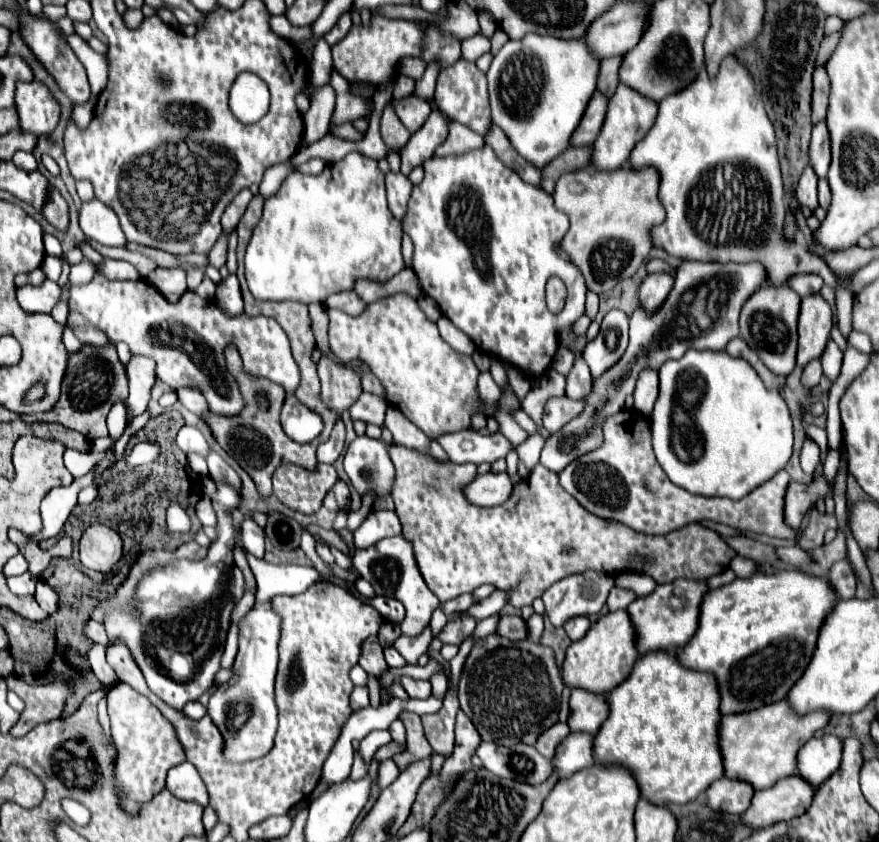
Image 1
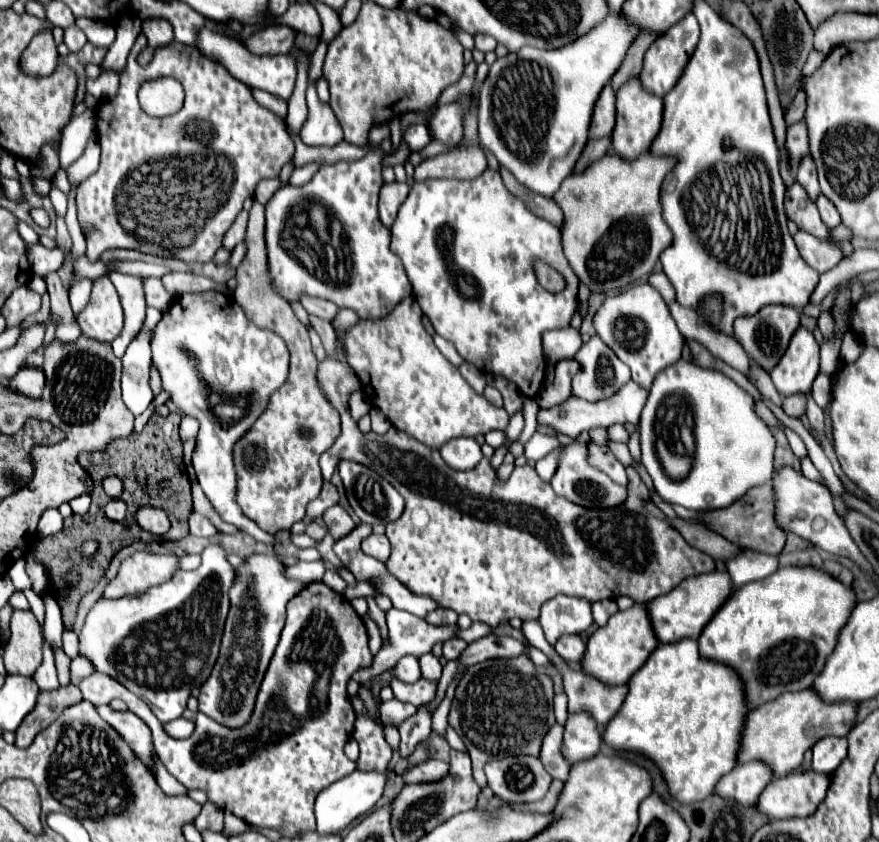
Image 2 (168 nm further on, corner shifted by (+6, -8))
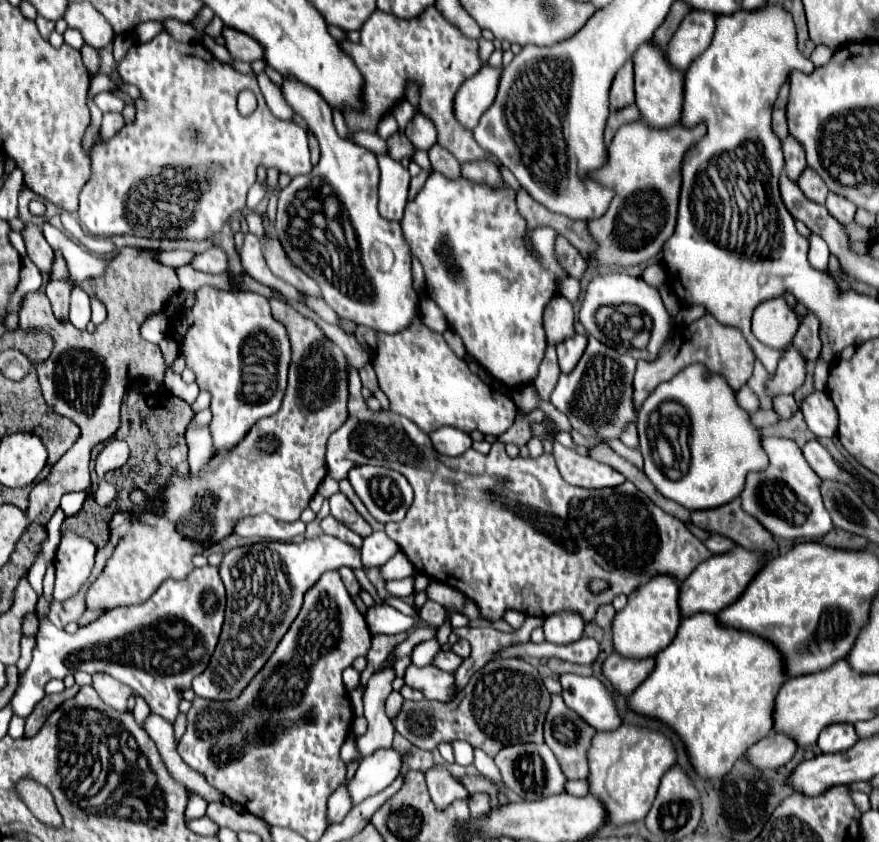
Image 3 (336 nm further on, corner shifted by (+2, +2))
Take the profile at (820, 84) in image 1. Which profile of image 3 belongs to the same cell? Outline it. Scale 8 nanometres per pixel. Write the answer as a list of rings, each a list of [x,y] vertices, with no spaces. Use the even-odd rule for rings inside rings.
[[[788,134],[782,140],[782,150],[784,150],[784,160],[786,160],[786,176],[796,182],[800,172],[806,168],[804,146],[794,136]]]

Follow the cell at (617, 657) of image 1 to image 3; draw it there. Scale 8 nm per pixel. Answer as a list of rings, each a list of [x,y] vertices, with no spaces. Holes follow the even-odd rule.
[[[656,576],[656,580],[650,580],[648,584],[636,588],[636,592],[628,596],[628,604],[616,612],[612,620],[612,646],[624,658],[652,658],[676,636],[680,620],[678,582],[670,580],[670,576]]]

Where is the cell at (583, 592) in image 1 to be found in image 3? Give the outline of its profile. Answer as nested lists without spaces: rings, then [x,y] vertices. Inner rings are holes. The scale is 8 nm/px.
[[[560,612],[556,616],[544,618],[544,634],[548,642],[568,644],[584,634],[584,620],[572,612]]]

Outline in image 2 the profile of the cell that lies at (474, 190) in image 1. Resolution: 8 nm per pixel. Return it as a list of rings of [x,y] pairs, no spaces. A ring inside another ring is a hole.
[[[490,168],[472,182],[436,178],[414,184],[390,230],[390,250],[400,256],[412,284],[414,300],[430,318],[436,334],[450,340],[458,354],[480,372],[502,376],[514,382],[522,396],[534,398],[544,382],[546,366],[542,332],[568,326],[578,296],[578,278],[564,256],[560,230],[550,222],[528,214],[528,208],[506,190],[500,174]],[[534,260],[542,260],[556,268],[566,278],[566,288],[558,294],[544,290],[536,280],[532,268]]]

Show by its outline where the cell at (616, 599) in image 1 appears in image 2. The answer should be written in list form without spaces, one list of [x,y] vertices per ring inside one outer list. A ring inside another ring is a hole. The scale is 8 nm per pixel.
[[[604,600],[604,602],[594,602],[592,604],[592,618],[598,626],[604,626],[612,614],[618,612],[618,606],[614,600]]]

